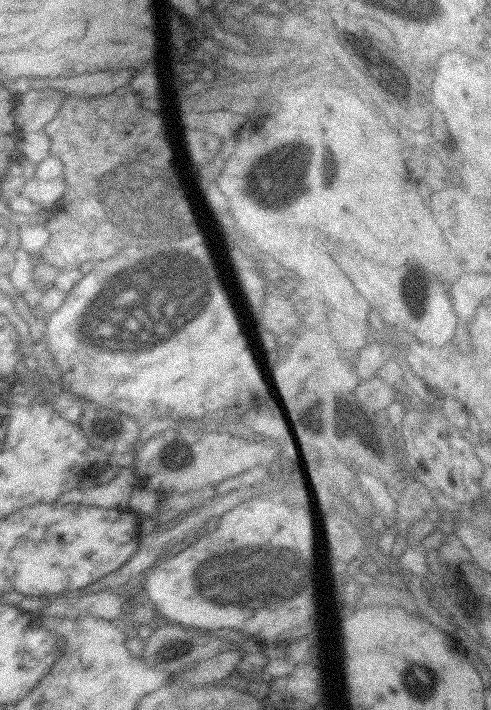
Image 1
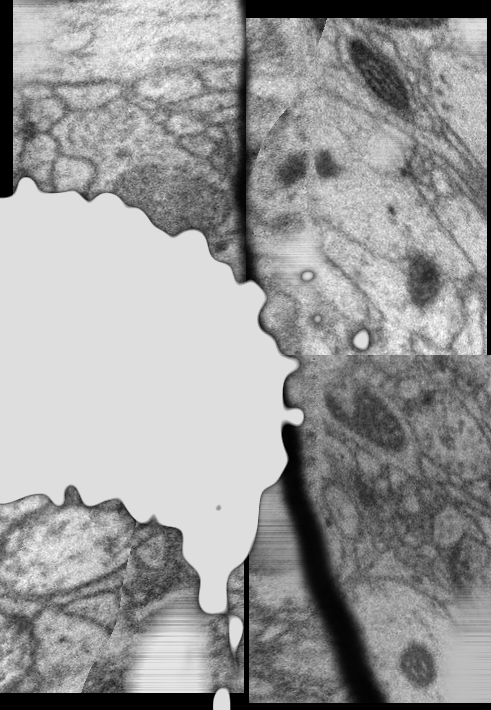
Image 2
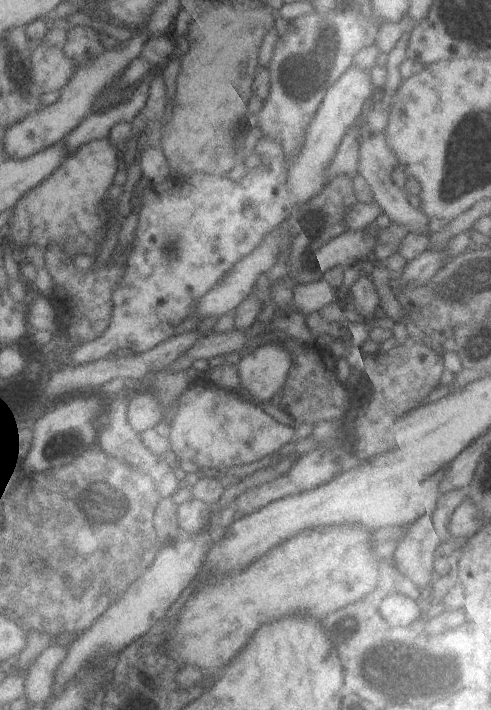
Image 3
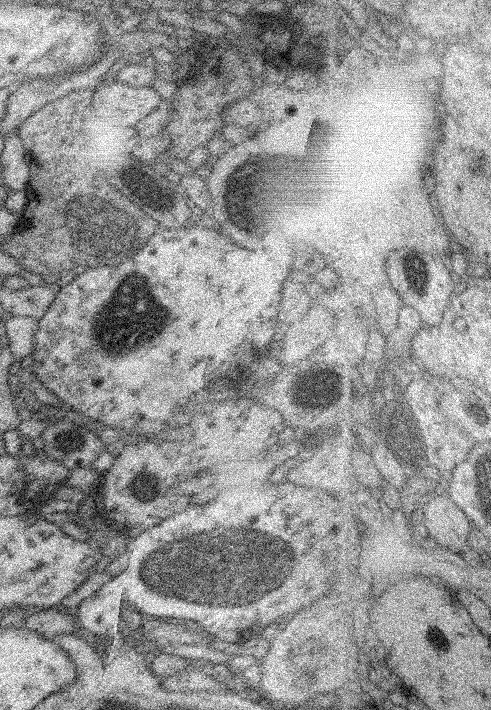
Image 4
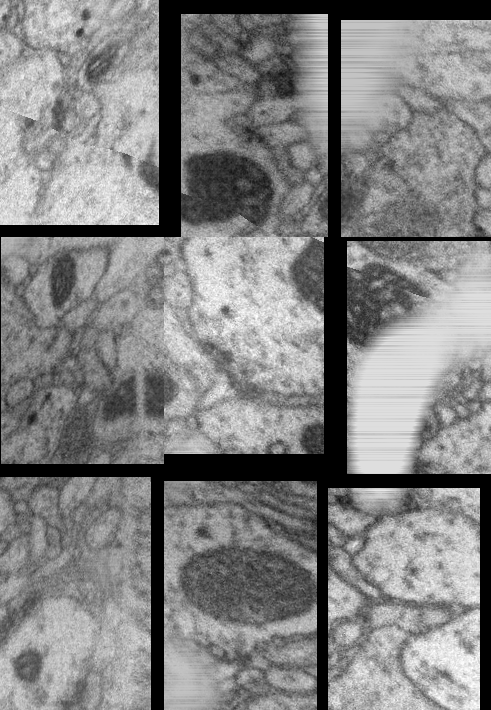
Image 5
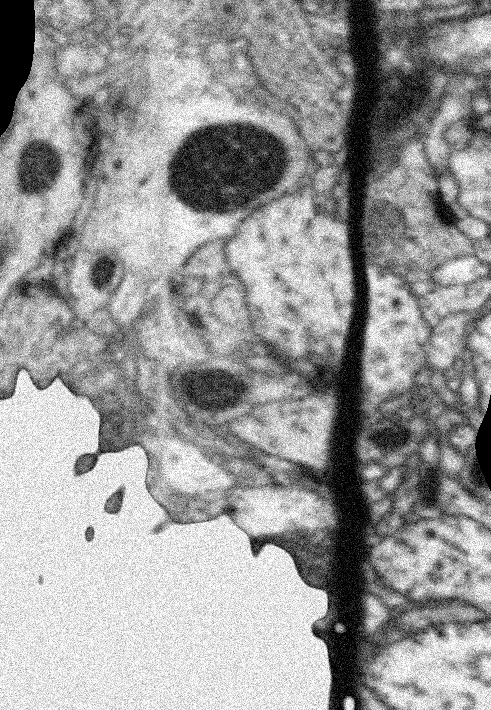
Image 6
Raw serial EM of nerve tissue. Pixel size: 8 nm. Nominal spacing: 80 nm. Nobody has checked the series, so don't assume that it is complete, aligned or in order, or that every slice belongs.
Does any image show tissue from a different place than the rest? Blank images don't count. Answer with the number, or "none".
3

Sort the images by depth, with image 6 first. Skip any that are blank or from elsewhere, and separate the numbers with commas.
6, 4, 5, 1, 2

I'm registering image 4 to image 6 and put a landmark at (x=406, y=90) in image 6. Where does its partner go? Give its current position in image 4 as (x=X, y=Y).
(x=38, y=90)

